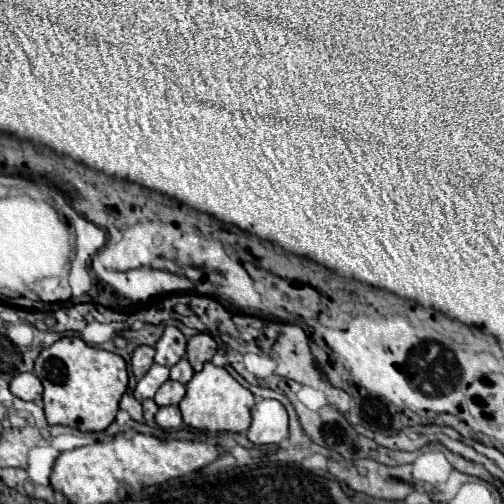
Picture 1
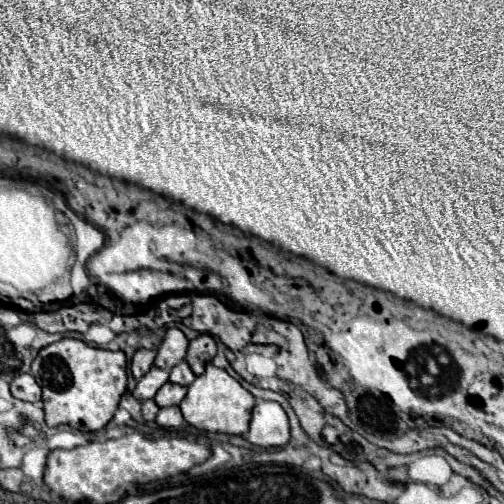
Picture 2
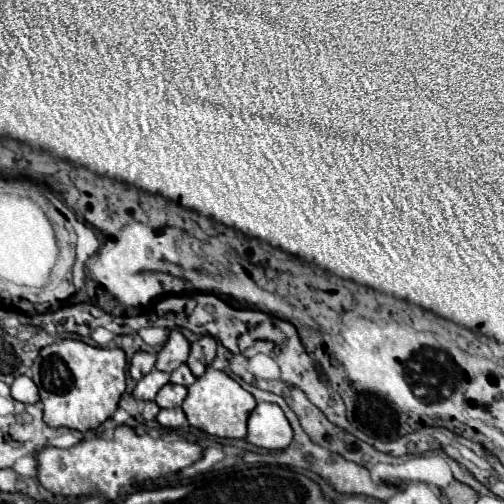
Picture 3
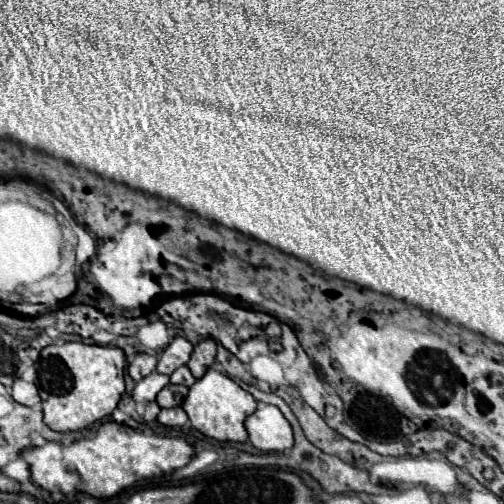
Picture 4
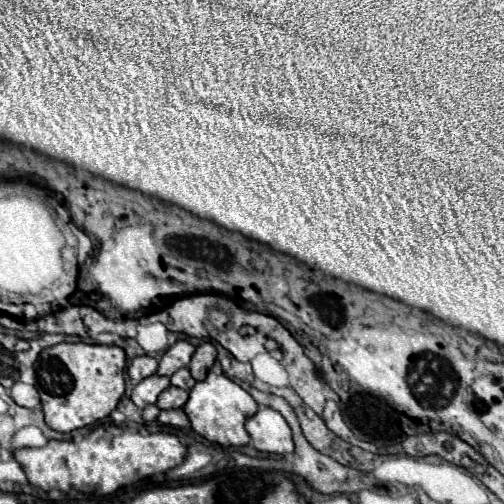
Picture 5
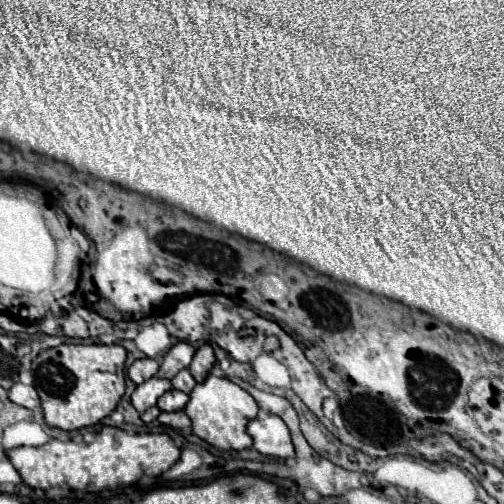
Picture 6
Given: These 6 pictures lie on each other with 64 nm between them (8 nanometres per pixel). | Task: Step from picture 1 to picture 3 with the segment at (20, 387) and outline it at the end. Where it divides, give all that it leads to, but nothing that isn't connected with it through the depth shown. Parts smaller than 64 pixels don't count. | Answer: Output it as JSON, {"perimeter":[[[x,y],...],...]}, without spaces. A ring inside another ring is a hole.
{"perimeter":[[[20,376],[20,378],[14,380],[14,384],[12,384],[12,398],[18,400],[18,402],[24,402],[24,404],[40,402],[38,388],[28,376]]]}

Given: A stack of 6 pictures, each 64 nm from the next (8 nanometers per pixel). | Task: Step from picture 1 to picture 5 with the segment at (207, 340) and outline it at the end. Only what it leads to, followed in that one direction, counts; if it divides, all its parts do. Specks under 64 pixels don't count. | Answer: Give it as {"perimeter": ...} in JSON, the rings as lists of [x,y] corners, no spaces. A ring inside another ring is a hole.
{"perimeter":[[[202,342],[196,348],[196,352],[188,364],[188,370],[192,372],[194,380],[204,380],[204,376],[210,372],[214,362],[216,362],[216,348],[212,346],[212,342]]]}

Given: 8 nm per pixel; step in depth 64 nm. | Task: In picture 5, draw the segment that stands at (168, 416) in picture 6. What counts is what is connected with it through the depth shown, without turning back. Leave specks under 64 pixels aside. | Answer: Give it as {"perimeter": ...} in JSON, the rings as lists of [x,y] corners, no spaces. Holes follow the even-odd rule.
{"perimeter":[[[178,408],[178,410],[162,410],[160,414],[158,414],[158,420],[162,422],[162,424],[168,424],[168,426],[174,426],[174,428],[190,428],[190,420],[188,420],[188,416],[184,414],[184,410],[182,408]]]}

